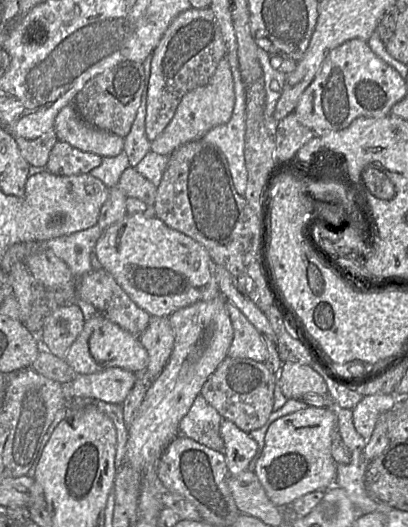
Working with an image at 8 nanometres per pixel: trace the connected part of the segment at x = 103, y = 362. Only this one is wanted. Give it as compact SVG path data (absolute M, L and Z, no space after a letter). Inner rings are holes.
M96 312L85 321L81 333L70 346L64 360L77 375L92 374L112 367L143 373L148 365L148 353L139 336L131 334Z

